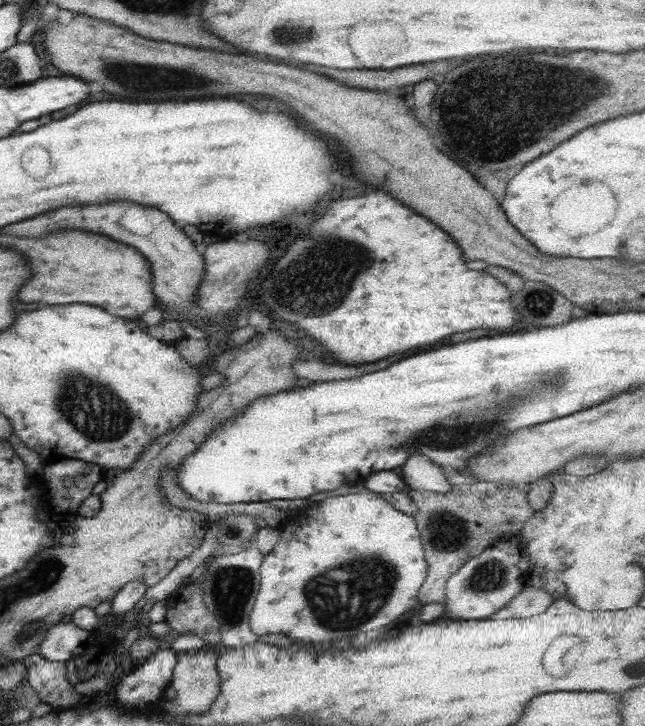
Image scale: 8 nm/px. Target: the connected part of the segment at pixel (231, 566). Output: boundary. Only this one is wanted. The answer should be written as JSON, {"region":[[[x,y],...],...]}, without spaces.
{"region":[[[247,545],[247,547],[241,547],[240,552],[237,554],[211,556],[207,563],[203,573],[203,595],[209,602],[208,609],[219,626],[220,643],[225,647],[241,647],[258,640],[258,636],[251,633],[248,620],[252,604],[260,587],[259,571],[263,558],[264,555],[254,545]]]}

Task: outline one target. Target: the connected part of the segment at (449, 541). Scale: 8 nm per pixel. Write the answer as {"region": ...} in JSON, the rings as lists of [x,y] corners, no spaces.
{"region":[[[478,480],[471,484],[453,485],[445,494],[406,490],[417,509],[412,518],[419,532],[423,557],[427,564],[426,577],[417,594],[419,605],[442,603],[445,581],[458,568],[502,538],[517,536],[521,527],[534,514],[534,510],[529,507],[516,485],[515,482],[496,484]]]}

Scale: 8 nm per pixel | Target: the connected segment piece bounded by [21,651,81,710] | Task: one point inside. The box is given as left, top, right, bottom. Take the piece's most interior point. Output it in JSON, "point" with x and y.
{"point":[48,678]}

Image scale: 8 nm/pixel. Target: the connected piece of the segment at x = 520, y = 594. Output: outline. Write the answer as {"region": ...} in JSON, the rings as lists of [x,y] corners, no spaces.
{"region":[[[523,586],[505,606],[494,612],[493,618],[503,620],[537,616],[552,602],[552,598],[542,588]]]}

